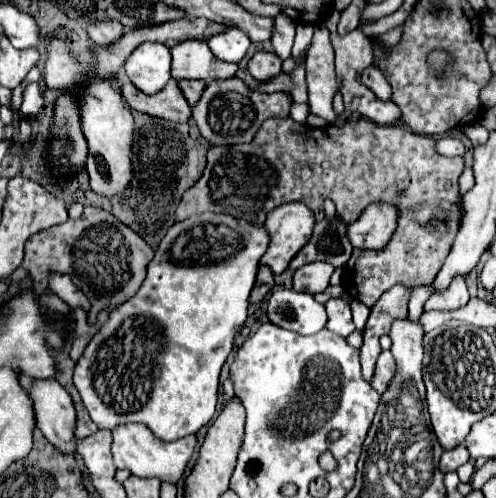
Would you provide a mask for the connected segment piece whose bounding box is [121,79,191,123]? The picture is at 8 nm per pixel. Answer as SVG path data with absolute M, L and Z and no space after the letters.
M169 79L169 83L155 95L145 95L131 81L125 81L121 85L121 95L131 109L159 119L183 123L191 117L191 107L187 105L183 93L179 91L177 79Z

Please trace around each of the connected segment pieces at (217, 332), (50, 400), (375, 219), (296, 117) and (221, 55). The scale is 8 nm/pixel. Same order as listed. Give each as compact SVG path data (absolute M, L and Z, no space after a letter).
M217 213L189 217L167 231L139 291L109 313L109 321L91 339L75 365L73 383L99 429L113 431L119 425L139 421L159 439L175 441L197 433L211 421L218 403L219 373L233 349L235 335L247 321L251 289L267 245L269 235L263 227L245 225L245 221L231 215Z
M21 377L23 387L31 393L37 427L45 439L63 455L75 453L75 407L69 393L55 381L35 381Z
M371 203L361 217L347 227L347 237L357 249L383 249L397 225L395 205Z
M291 103L291 115L289 115L295 123L305 125L307 117L309 117L309 107L307 103Z
M229 27L227 31L217 33L215 37L209 37L205 43L209 45L209 49L213 51L213 55L217 59L239 63L245 57L251 41L249 41L249 37L241 29Z

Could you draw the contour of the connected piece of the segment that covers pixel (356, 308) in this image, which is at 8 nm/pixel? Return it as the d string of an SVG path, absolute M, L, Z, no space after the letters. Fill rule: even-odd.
M356 299L352 300L350 308L352 311L353 323L358 330L363 330L370 314L369 308Z

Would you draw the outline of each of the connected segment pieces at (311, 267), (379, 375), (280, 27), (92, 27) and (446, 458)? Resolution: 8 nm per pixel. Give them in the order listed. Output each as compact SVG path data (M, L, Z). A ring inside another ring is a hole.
M323 261L309 263L309 265L295 271L293 289L303 291L303 293L311 293L311 295L321 293L329 287L331 273L333 273L333 265L329 265L329 263L323 263Z
M381 351L379 359L377 359L377 365L375 365L375 375L371 379L371 385L377 393L385 393L391 379L395 375L395 361L393 361L393 355L391 351Z
M279 13L273 19L273 33L271 33L271 45L275 49L275 53L281 59L287 59L291 55L291 47L293 47L293 37L295 37L295 23Z
M101 21L101 23L89 23L87 27L89 37L95 45L99 47L109 47L113 45L119 37L123 37L127 33L127 29L123 25L119 25L119 21Z
M459 445L459 447L455 447L455 449L451 449L451 451L445 451L445 453L441 455L439 469L441 469L443 473L455 471L457 467L465 465L467 461L469 461L469 451L467 451L465 445Z

